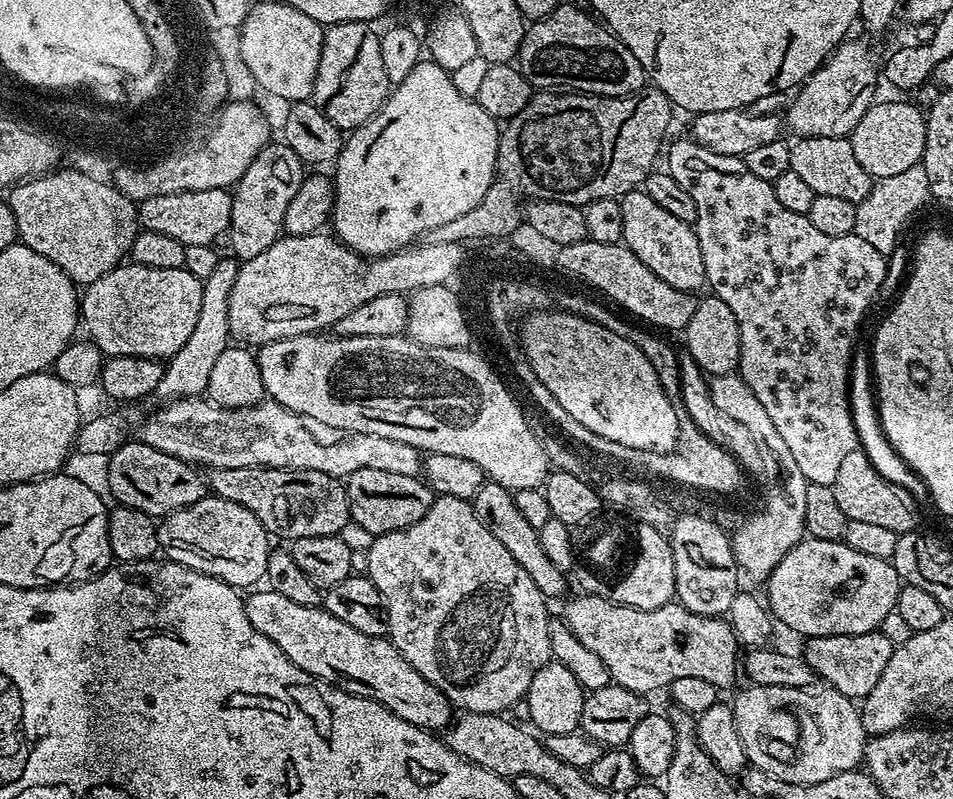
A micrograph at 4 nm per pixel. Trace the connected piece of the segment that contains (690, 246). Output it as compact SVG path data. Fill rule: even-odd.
M642 190L628 192L619 197L622 206L623 244L648 267L662 282L674 286L689 294L695 288L704 288L704 263L702 262L702 246L698 246L698 238L693 225L674 218L674 214L662 210L654 198L650 198Z

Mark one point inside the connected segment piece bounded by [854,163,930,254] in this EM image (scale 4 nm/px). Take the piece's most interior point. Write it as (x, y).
(892, 201)

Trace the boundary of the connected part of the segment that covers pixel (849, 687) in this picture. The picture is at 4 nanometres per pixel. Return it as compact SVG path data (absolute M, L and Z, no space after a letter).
M880 630L867 632L866 634L834 634L833 636L810 636L803 641L802 655L804 661L810 666L810 670L816 672L817 677L829 689L840 691L853 701L859 701L868 696L874 686L878 686L878 678L882 678L882 670L886 670L886 662L892 657L893 644Z

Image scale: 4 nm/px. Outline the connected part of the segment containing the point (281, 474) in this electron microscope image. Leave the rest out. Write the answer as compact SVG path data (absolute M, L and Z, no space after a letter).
M237 468L211 469L210 488L215 495L226 498L230 502L238 502L238 506L246 506L258 522L273 537L281 536L285 542L298 538L318 538L319 536L338 536L342 526L349 522L348 490L345 481L339 476L322 474L322 470L298 470L297 468Z

